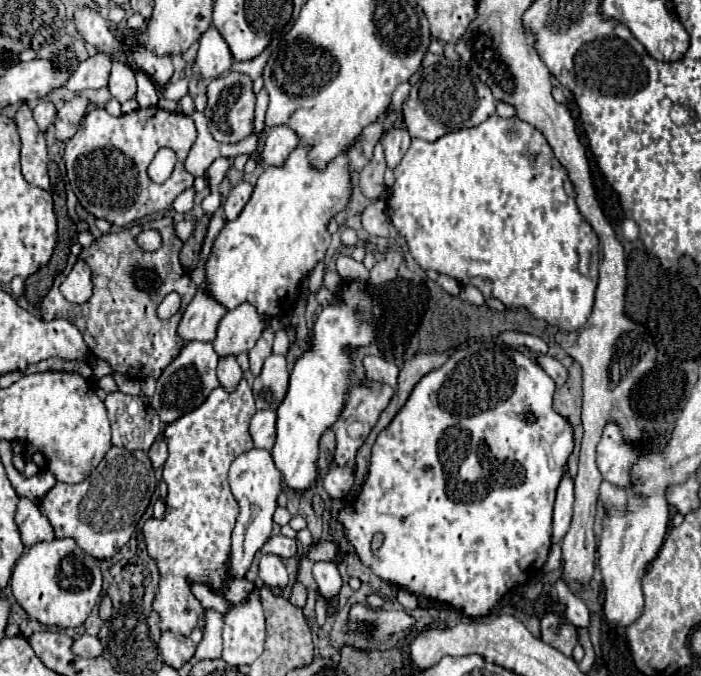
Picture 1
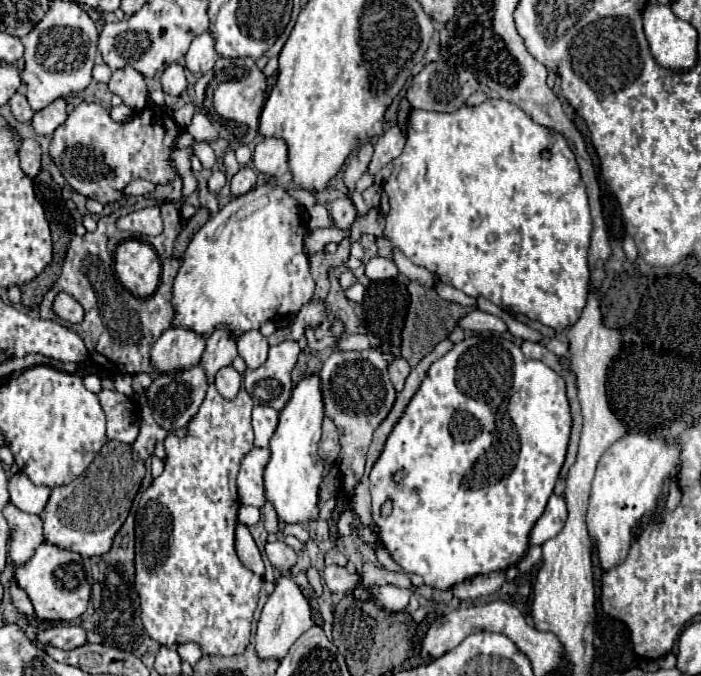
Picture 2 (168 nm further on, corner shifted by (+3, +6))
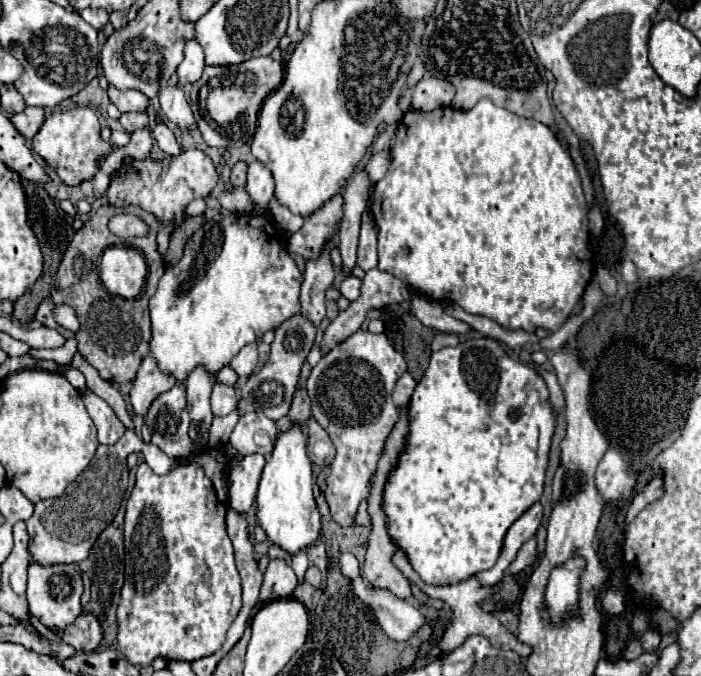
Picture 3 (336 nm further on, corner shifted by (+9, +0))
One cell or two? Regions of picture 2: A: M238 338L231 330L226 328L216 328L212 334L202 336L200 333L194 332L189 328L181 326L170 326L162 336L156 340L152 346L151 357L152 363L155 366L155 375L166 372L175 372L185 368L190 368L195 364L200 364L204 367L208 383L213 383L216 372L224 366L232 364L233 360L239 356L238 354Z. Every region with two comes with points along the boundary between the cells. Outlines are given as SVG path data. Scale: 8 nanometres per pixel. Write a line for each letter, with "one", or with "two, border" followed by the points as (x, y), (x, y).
A: two, border (207, 336), (203, 350), (199, 363)

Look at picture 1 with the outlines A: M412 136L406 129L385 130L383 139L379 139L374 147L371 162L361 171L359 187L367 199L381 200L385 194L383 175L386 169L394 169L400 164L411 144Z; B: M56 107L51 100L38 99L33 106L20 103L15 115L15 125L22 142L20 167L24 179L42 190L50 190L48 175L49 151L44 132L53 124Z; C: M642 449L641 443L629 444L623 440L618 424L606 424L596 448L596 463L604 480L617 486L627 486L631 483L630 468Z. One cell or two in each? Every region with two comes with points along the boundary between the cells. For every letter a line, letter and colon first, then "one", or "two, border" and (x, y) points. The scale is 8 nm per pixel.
A: two, border (382, 139), (381, 146), (387, 168)
B: two, border (32, 106), (32, 118), (43, 133)
C: one

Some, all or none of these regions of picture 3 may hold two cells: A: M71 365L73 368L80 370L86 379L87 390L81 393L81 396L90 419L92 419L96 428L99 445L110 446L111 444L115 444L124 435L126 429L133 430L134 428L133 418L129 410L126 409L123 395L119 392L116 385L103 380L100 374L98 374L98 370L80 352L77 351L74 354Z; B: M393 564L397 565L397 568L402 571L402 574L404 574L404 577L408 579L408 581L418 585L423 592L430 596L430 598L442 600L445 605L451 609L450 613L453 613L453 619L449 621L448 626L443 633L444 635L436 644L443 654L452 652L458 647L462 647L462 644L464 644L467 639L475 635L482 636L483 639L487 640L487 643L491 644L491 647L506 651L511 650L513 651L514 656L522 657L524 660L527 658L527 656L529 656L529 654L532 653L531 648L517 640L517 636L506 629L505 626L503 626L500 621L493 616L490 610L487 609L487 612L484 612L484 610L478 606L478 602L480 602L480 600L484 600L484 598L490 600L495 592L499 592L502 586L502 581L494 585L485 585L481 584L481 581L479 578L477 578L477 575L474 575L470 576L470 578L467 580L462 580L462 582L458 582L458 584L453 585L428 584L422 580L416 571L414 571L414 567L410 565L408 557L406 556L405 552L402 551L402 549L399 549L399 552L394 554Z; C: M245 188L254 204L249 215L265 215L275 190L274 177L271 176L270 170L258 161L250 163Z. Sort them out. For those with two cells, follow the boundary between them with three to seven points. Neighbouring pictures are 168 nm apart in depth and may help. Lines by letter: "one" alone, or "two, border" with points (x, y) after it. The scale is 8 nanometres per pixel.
A: two, border (87, 389), (91, 389), (96, 393), (127, 428)
B: one
C: one

